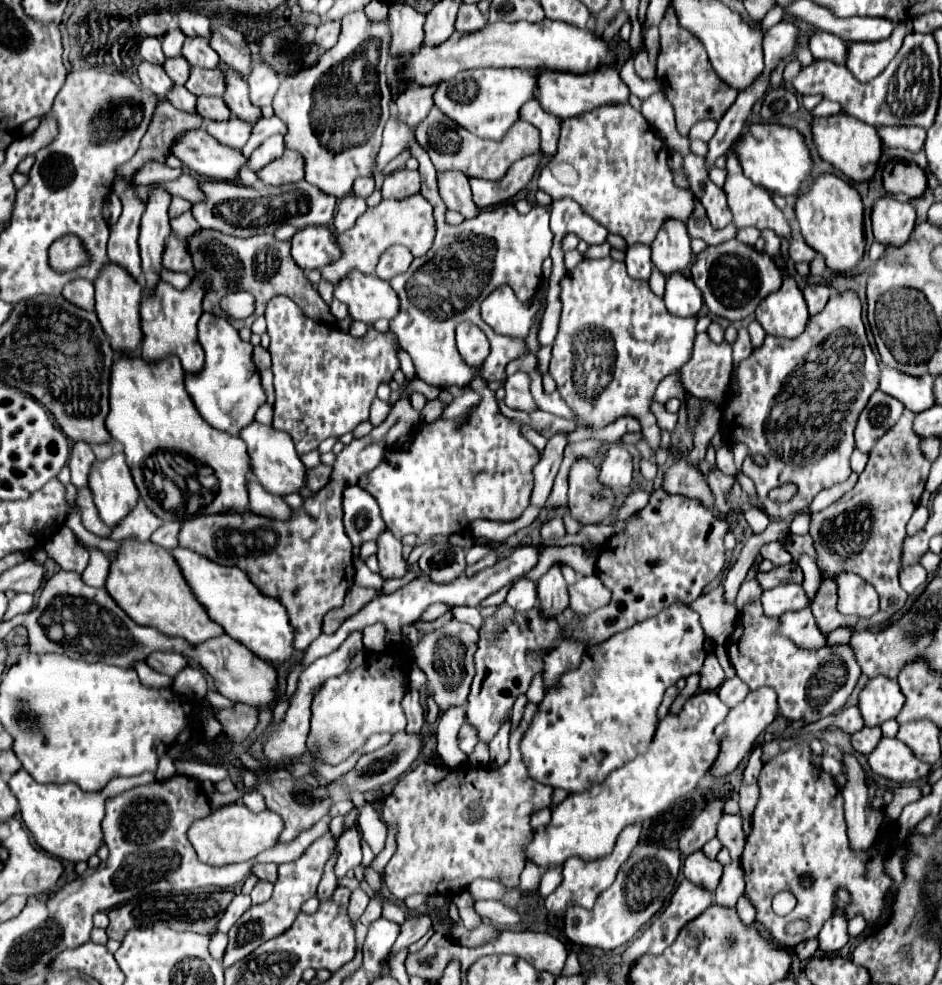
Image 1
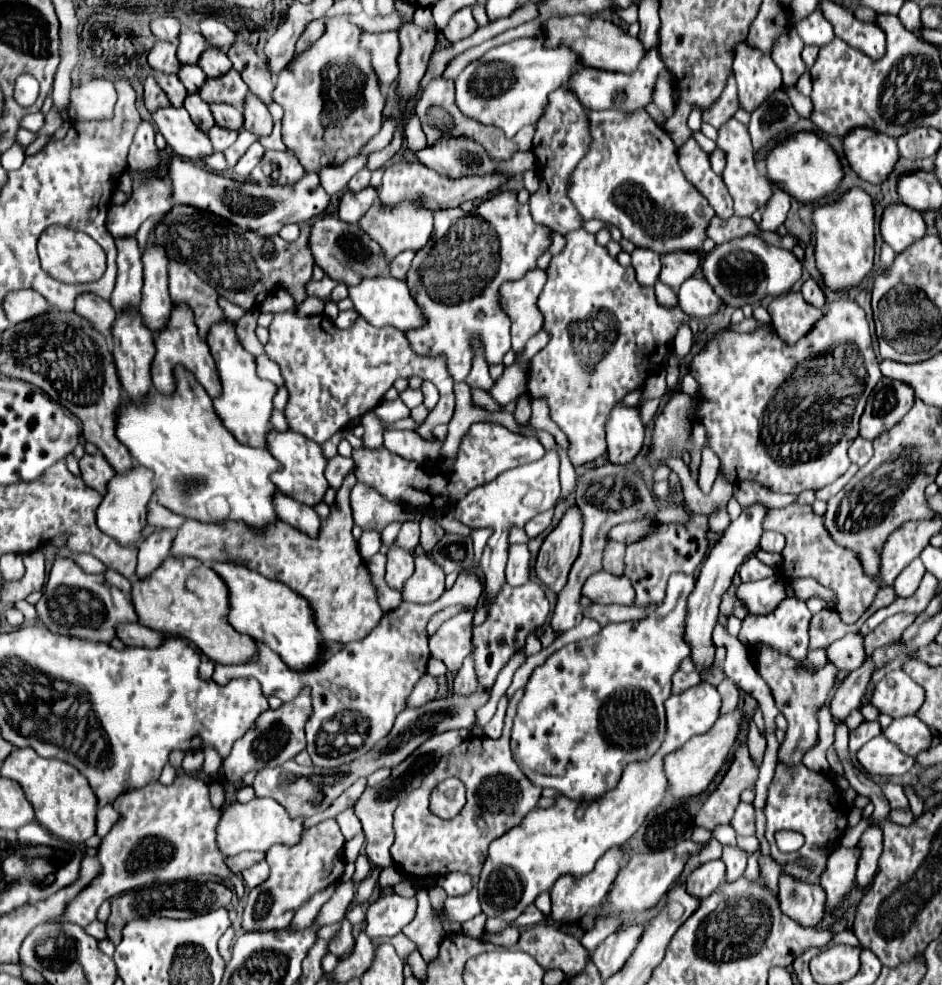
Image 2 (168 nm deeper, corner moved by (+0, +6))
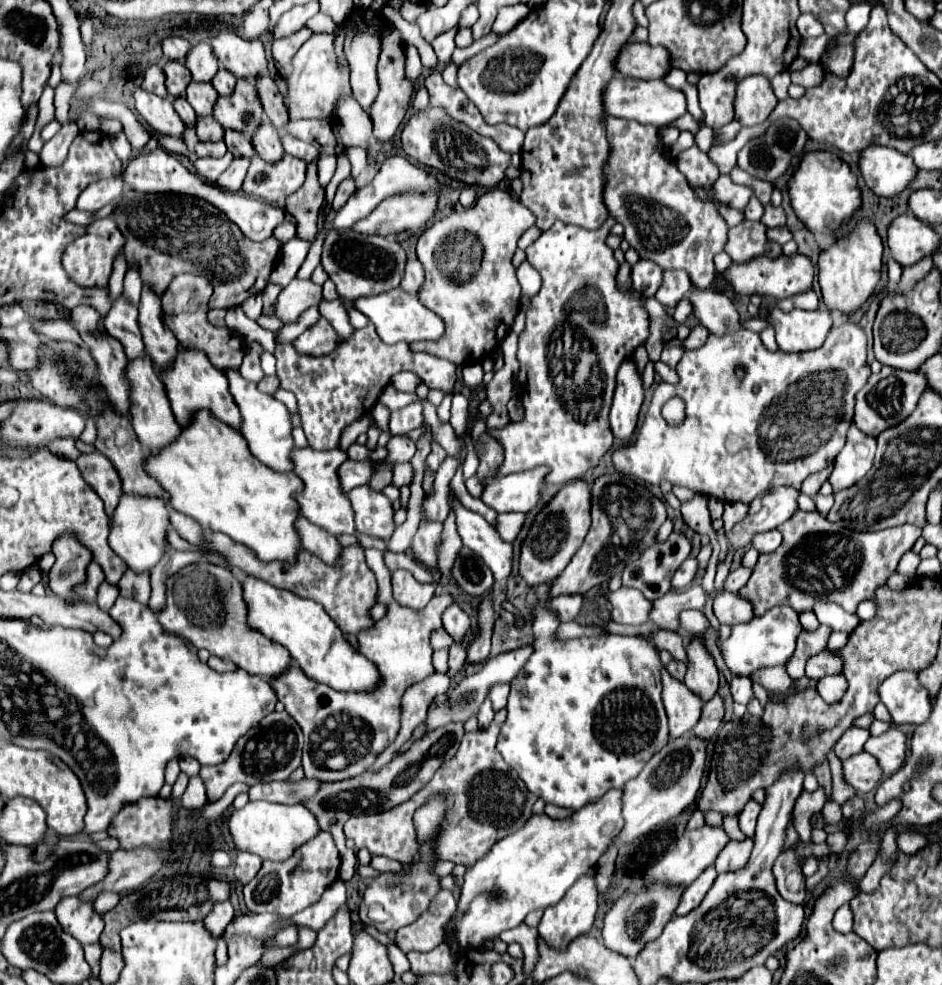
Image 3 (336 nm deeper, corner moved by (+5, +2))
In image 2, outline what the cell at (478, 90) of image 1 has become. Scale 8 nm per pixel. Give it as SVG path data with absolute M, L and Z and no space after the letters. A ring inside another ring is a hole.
M540 34L502 44L488 50L482 60L468 64L456 78L456 106L476 122L498 126L506 138L512 138L522 126L536 124L548 94L560 88L578 64L578 56L568 48L546 50Z

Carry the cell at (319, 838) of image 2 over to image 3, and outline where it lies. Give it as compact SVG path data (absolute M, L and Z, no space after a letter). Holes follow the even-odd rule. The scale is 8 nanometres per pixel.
M321 832L299 846L293 858L285 862L265 860L257 876L243 888L245 904L253 914L271 912L283 918L291 918L321 898L325 888L339 876L339 862L339 850L333 842L333 836L329 832Z

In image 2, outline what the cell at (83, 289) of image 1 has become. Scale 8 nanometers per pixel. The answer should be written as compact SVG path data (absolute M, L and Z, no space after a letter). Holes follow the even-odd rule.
M84 292L76 298L76 308L78 314L82 314L84 318L90 318L90 322L94 322L94 326L98 326L98 330L102 330L102 334L106 334L106 338L110 338L110 326L116 318L116 312L112 308L112 304L92 292Z

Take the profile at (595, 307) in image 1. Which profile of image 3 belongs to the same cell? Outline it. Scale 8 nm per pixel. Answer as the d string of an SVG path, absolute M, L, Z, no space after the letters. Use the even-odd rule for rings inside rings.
M613 216L599 230L585 230L579 226L557 222L553 224L553 228L543 232L535 244L531 244L525 250L527 260L541 272L543 284L541 284L541 290L531 298L525 330L519 334L519 352L517 352L519 374L515 380L515 390L523 406L523 418L519 422L509 422L505 428L487 430L503 446L503 462L497 466L495 474L485 480L485 484L491 480L499 480L511 472L531 470L535 466L547 466L549 472L545 474L543 484L563 486L569 480L581 478L587 470L593 470L599 464L601 456L613 446L613 432L609 428L609 406L611 406L611 398L615 390L615 374L623 358L633 354L635 348L649 338L649 320L647 320L647 312L641 306L641 296L637 292L623 294L617 290L615 274L617 274L619 264L613 258L613 250L605 244L613 224L617 224ZM589 352L595 354L595 366L591 364L591 368L579 370L579 360L581 364L591 362Z

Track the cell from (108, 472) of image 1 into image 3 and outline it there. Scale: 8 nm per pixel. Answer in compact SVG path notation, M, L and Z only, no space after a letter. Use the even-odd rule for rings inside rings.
M121 496L121 502L113 516L113 528L109 534L109 546L121 560L137 574L151 570L167 552L169 530L169 506L159 498L133 498Z

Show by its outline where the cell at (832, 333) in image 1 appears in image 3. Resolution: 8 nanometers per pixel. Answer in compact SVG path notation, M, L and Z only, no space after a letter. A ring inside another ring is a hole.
M851 320L833 328L821 348L801 354L769 352L759 334L751 330L723 336L709 334L701 348L685 350L677 364L679 382L661 382L653 390L651 406L637 436L613 452L615 470L651 484L669 480L671 484L691 488L721 502L749 504L757 494L765 494L773 486L801 488L801 482L809 474L821 472L835 460L841 446L845 446L845 434L853 422L855 394L871 374L865 342L863 330ZM737 364L745 366L745 378L735 376ZM675 396L685 402L685 420L681 426L671 426L661 414L665 402Z

